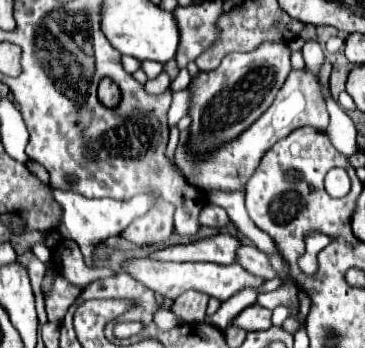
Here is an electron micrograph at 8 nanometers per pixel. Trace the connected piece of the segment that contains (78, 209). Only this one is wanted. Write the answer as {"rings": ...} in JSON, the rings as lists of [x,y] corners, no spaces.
{"rings":[[[52,189],[52,195],[64,211],[62,223],[60,223],[60,233],[64,239],[72,239],[80,245],[88,267],[92,267],[92,251],[94,251],[96,243],[106,241],[112,235],[120,235],[120,231],[124,231],[134,219],[142,217],[154,205],[154,199],[148,195],[136,195],[126,201],[116,201],[116,199],[108,199],[108,197],[106,199],[86,199],[74,191],[58,191],[58,189]]]}

